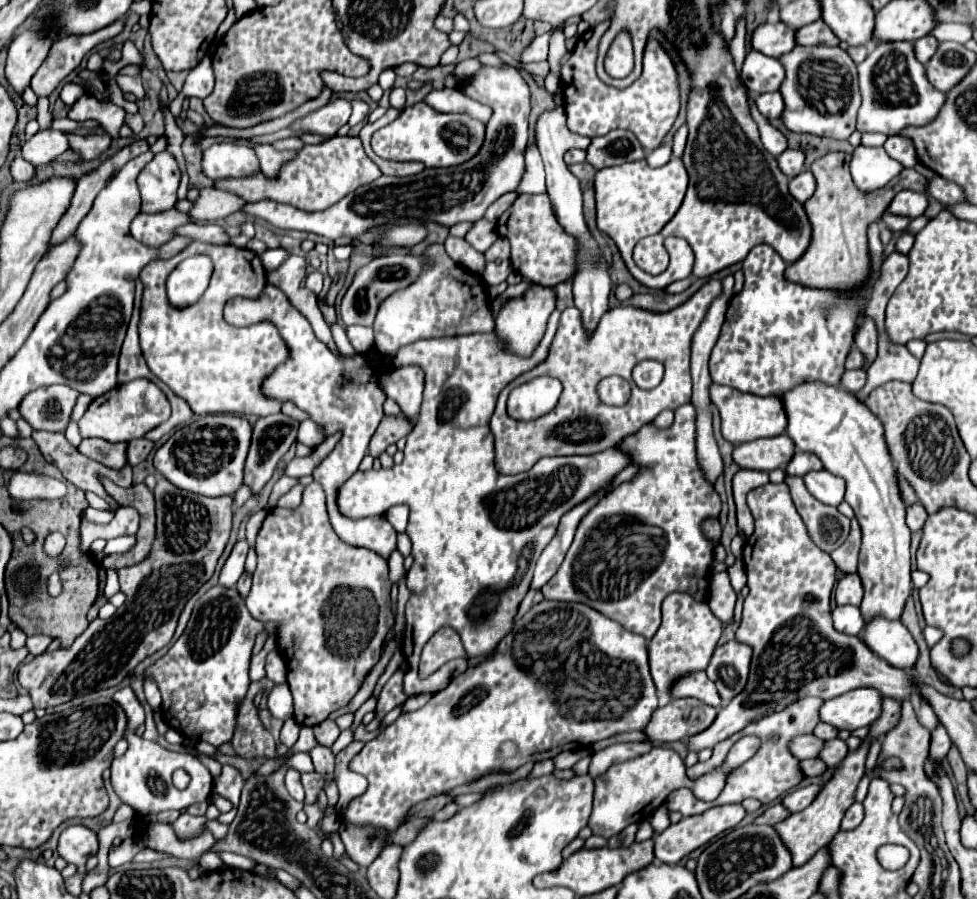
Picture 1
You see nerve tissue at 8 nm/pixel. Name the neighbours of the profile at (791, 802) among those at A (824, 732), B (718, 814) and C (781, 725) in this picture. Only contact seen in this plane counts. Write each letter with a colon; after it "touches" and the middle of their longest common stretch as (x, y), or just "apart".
A: apart
B: apart
C: touches (788, 792)

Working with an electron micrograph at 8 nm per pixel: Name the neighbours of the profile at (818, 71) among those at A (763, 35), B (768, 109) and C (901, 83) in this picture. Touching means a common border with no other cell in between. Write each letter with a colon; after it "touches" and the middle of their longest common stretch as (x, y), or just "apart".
A: touches (788, 51)
B: touches (783, 102)
C: touches (860, 95)

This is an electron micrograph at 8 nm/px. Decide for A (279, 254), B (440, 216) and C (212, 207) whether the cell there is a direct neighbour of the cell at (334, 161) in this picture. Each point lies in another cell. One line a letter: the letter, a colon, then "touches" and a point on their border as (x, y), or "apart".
A: apart
B: touches (317, 210)
C: touches (231, 191)

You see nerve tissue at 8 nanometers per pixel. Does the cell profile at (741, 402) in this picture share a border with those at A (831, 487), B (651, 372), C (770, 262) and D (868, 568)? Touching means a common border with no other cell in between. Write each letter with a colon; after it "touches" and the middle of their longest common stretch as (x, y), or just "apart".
A: apart
B: apart
C: touches (744, 392)
D: touches (785, 413)

